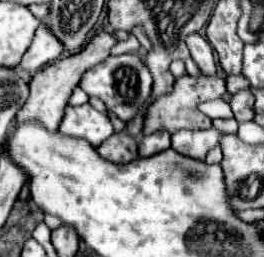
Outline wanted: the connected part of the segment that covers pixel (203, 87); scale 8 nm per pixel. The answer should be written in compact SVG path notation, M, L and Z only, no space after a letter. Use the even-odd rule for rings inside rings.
M184 75L184 77L178 77L174 81L174 87L170 93L166 95L160 95L160 99L154 99L146 111L146 117L144 117L144 129L142 133L144 135L150 135L154 131L168 131L168 133L178 133L182 129L190 129L190 131L198 131L198 129L210 129L212 127L212 119L206 117L204 113L198 111L198 105L202 101L210 101L210 99L218 99L214 97L216 91L222 87L224 79L220 77L190 77L190 75Z

